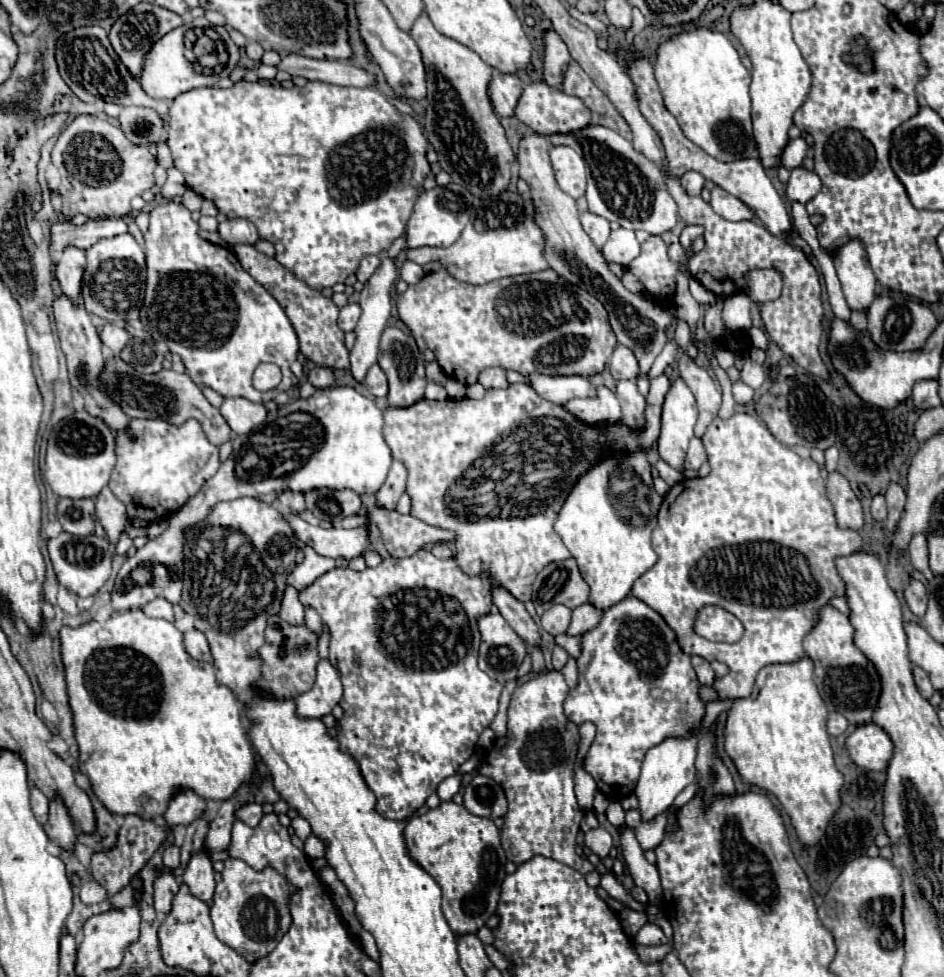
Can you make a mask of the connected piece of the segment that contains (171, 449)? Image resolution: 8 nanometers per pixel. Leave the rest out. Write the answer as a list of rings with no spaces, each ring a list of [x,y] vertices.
[[[134,420],[130,432],[116,436],[118,460],[110,478],[110,488],[126,504],[128,518],[152,522],[170,516],[202,488],[206,482],[202,468],[214,452],[218,452],[218,448],[208,442],[196,420],[188,420],[178,428],[164,420]]]

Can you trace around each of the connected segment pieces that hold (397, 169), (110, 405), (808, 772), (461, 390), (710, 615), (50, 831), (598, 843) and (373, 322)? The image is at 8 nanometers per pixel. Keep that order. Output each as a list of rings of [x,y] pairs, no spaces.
[[[258,80],[258,82],[236,82],[232,88],[196,88],[180,94],[172,106],[168,116],[168,146],[172,150],[174,166],[184,174],[186,184],[200,194],[202,198],[210,200],[220,214],[226,214],[228,218],[246,218],[256,228],[260,238],[274,244],[276,254],[274,258],[290,270],[298,280],[306,282],[314,290],[332,288],[338,282],[344,282],[350,274],[358,270],[358,264],[368,254],[384,254],[392,242],[404,234],[406,222],[412,214],[412,206],[416,198],[422,192],[422,180],[430,174],[430,164],[426,160],[426,136],[422,126],[416,122],[416,118],[402,114],[396,110],[394,104],[388,102],[384,94],[380,94],[376,88],[348,88],[348,86],[336,86],[328,82],[308,82],[304,88],[292,86],[282,88],[274,82]]]
[[[60,296],[54,300],[52,304],[54,308],[54,318],[56,318],[56,328],[58,328],[58,336],[60,336],[60,344],[66,356],[66,366],[68,366],[68,376],[70,376],[70,384],[72,388],[84,398],[84,408],[88,414],[104,420],[112,432],[126,432],[130,430],[130,422],[132,418],[126,416],[122,412],[122,408],[110,398],[108,392],[102,390],[104,382],[100,378],[102,368],[104,368],[104,356],[102,356],[102,342],[98,338],[96,326],[92,324],[92,318],[88,312],[84,312],[82,308],[72,306],[72,302],[68,302],[66,296]]]
[[[802,658],[792,664],[764,666],[756,676],[752,694],[748,698],[736,700],[730,708],[724,730],[726,752],[738,768],[740,778],[776,796],[776,800],[790,816],[798,840],[804,846],[816,846],[820,838],[826,834],[832,816],[840,810],[840,790],[844,784],[844,776],[834,764],[834,752],[830,746],[830,736],[826,732],[828,710],[816,690],[812,676],[814,666],[810,658]]]
[[[448,378],[448,382],[446,382],[446,392],[448,392],[448,396],[450,396],[450,398],[460,400],[460,398],[464,398],[464,396],[466,396],[466,386],[464,386],[462,382],[454,380],[454,378]]]
[[[704,606],[696,614],[694,632],[714,642],[736,642],[744,634],[742,622],[722,606]]]
[[[60,800],[50,802],[50,818],[44,824],[44,830],[46,830],[48,838],[56,840],[62,850],[68,850],[68,852],[74,850],[76,832],[74,832],[74,826],[70,822],[70,816]]]
[[[592,828],[586,832],[586,846],[600,858],[606,858],[612,848],[612,836],[602,828]]]
[[[382,256],[380,268],[370,276],[370,280],[364,284],[364,288],[362,288],[362,292],[360,292],[362,316],[360,316],[358,326],[356,326],[356,344],[354,344],[354,348],[350,350],[350,372],[352,372],[352,376],[354,376],[356,382],[364,382],[364,376],[366,376],[368,368],[376,364],[380,334],[382,334],[382,330],[386,328],[386,322],[388,322],[388,318],[390,318],[390,310],[392,310],[390,290],[392,290],[396,278],[398,278],[396,258]]]

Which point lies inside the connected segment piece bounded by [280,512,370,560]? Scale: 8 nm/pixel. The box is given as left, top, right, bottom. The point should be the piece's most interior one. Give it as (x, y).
(337, 543)

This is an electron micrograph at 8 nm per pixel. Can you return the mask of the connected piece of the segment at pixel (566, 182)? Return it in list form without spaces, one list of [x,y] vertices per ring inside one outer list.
[[[554,146],[550,150],[552,168],[556,172],[558,186],[572,198],[584,196],[586,190],[586,166],[584,158],[570,146]]]

